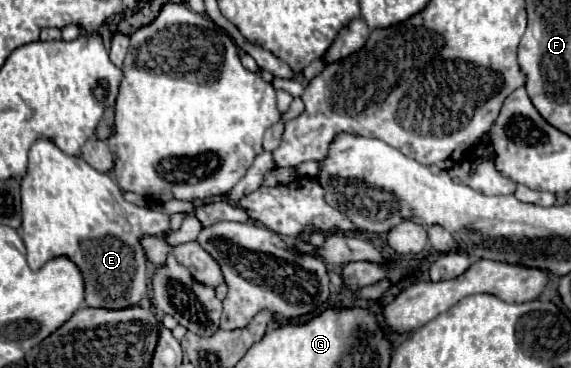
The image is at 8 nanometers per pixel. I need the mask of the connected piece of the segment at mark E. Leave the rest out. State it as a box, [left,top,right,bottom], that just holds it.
[18,139,170,307]

